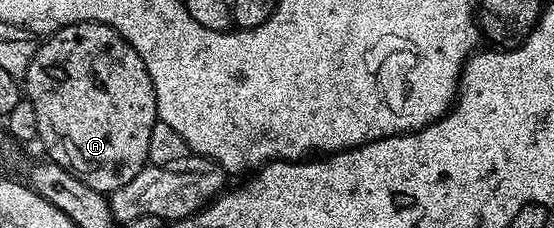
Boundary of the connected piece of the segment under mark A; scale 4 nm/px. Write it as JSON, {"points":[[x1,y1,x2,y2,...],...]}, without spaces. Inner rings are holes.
{"points":[[78,22,72,26,61,28,52,38,42,42,25,75,25,98,26,101,33,104,33,108,37,108,38,141,43,142,44,148,47,149,46,157,61,168,68,170,69,173,77,175,85,184,89,184,89,188,110,195,112,190,129,184,129,180,133,180,133,176,137,176,137,172,141,172,143,167,148,165,149,132,153,132,153,124,159,117,153,80,149,76,141,56,137,56,135,49,113,28,100,22]]}

